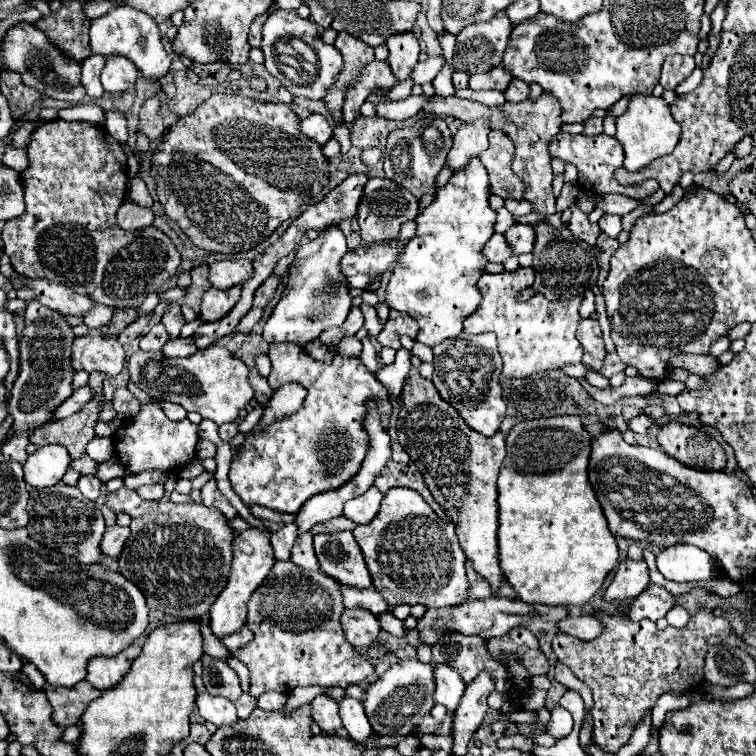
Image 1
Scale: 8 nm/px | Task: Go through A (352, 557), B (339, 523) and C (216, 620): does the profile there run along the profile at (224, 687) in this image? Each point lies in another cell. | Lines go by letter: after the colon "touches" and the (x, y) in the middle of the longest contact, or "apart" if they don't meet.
A: apart
B: apart
C: apart

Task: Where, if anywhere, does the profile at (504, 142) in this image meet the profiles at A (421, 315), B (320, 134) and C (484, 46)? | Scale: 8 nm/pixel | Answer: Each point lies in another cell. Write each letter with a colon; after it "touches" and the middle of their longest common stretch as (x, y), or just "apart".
A: touches (487, 174)
B: apart
C: apart

